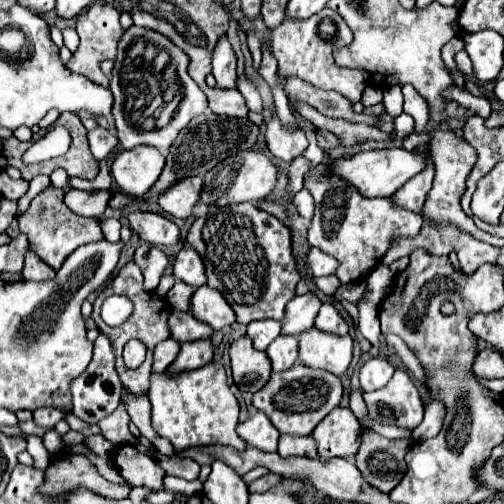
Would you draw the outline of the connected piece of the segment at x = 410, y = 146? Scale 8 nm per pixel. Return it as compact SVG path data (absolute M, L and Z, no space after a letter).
M415 132L406 137L403 140L402 147L406 150L413 150L423 143L430 144L432 132L424 133L423 135L417 135Z

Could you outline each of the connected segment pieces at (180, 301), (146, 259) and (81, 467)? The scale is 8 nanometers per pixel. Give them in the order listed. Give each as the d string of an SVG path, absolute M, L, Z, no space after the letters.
M175 281L175 285L171 287L171 291L167 293L167 303L171 305L171 309L175 307L177 311L189 311L189 299L193 295L195 289L191 289L187 283L183 281Z
M145 243L135 251L135 263L141 267L143 275L153 275L153 285L147 285L147 291L155 291L167 263L169 263L167 255L161 249Z
M67 455L51 461L47 467L47 483L41 487L41 491L47 495L63 495L75 487L87 487L111 499L123 499L131 493L129 485L109 483L103 479L97 473L95 465L83 455Z

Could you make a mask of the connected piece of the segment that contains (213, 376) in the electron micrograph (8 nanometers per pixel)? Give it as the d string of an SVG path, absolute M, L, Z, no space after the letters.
M209 363L175 377L169 377L167 373L151 375L149 399L153 405L153 429L169 439L175 451L203 445L231 445L237 451L245 451L245 441L235 433L239 403L227 385L221 363Z

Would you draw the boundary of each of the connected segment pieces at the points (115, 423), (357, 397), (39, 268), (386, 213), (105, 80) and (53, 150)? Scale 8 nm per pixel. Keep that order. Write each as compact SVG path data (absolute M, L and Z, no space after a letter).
M123 405L117 411L113 411L111 415L107 415L107 419L101 419L97 425L101 427L101 435L115 445L133 443L133 439L135 439L129 431L129 415Z
M351 389L351 393L349 393L349 407L361 423L362 430L365 431L370 428L362 422L362 418L368 413L362 394L363 391L361 389Z
M31 249L27 251L25 257L25 267L23 267L23 279L27 281L47 281L47 279L55 279L55 271L51 267L47 267Z
M325 159L321 165L317 165L309 181L305 181L305 187L309 187L315 199L315 215L311 219L307 239L309 245L339 261L335 275L341 283L359 283L381 263L391 239L419 233L421 217L407 209L393 207L389 199L363 199L349 183L327 177L327 163L329 161Z
M97 1L95 5L89 7L89 11L81 13L77 19L77 33L79 33L79 49L73 53L73 57L67 61L67 67L79 75L89 77L91 81L109 87L109 77L105 73L101 73L99 63L103 59L113 59L117 53L117 41L123 35L123 27L119 25L119 9L115 9L109 3L101 3Z
M55 125L24 153L22 159L25 163L39 163L59 157L69 149L69 143L71 143L69 131L63 129L61 125Z

